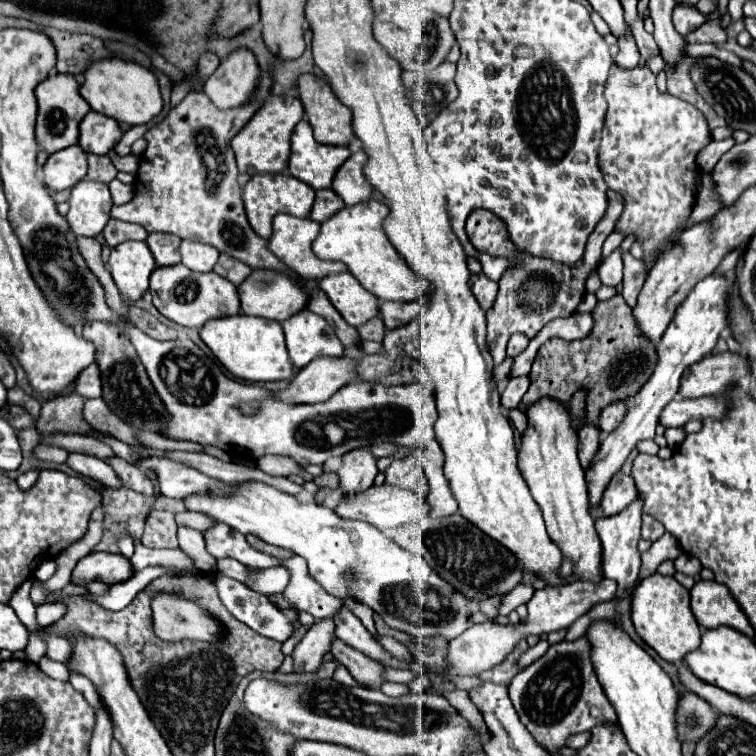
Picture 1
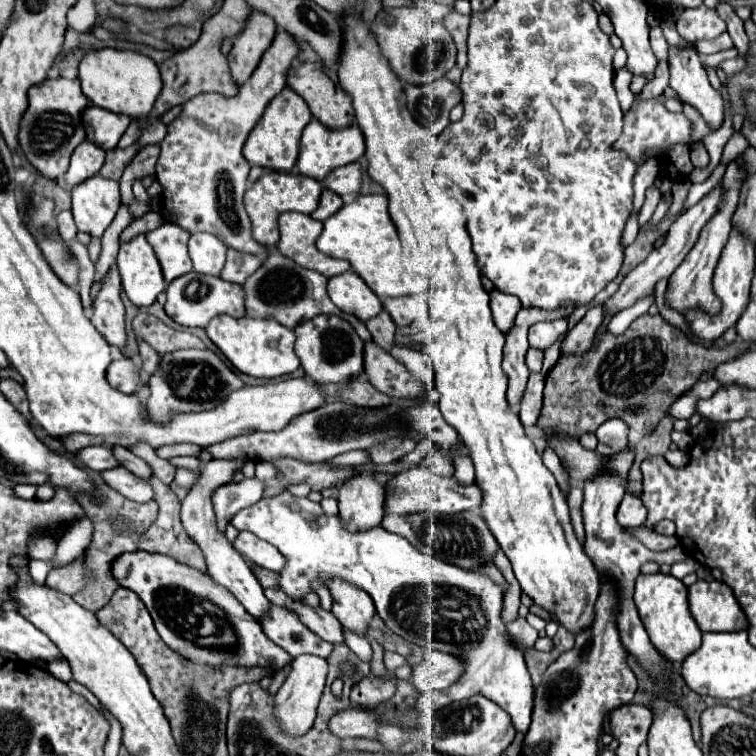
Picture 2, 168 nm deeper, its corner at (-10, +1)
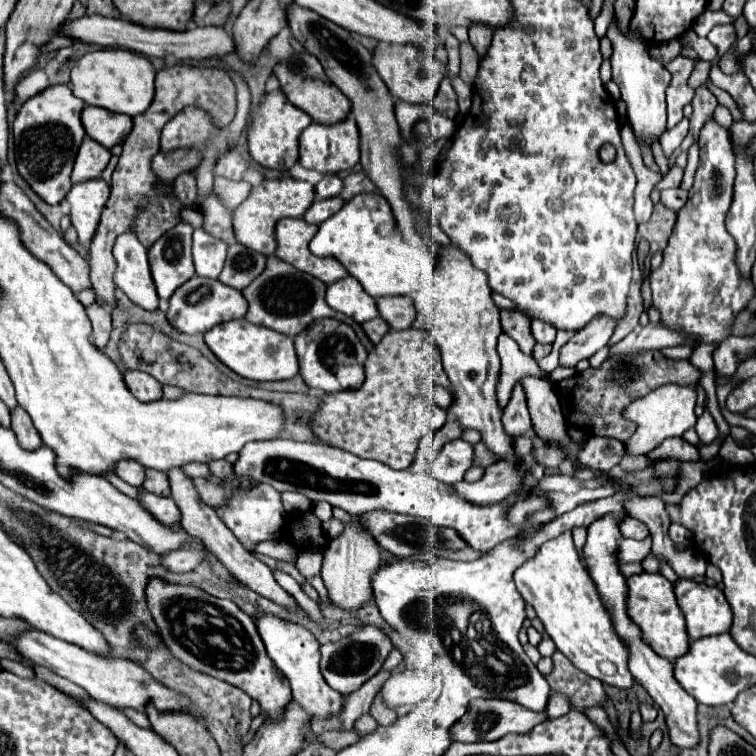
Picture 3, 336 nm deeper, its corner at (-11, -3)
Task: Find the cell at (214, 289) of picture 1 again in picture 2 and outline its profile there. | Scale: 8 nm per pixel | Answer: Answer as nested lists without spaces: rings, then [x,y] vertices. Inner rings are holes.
[[[187,273],[177,277],[167,287],[167,303],[165,313],[183,327],[207,327],[207,323],[221,313],[227,313],[231,317],[243,317],[245,315],[245,291],[237,283],[223,281],[221,277],[207,277],[201,273]]]

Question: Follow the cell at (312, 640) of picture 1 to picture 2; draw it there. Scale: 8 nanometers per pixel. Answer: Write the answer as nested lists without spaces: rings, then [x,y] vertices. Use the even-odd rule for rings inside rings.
[[[299,655],[297,659],[293,659],[291,673],[287,675],[281,689],[277,691],[275,703],[273,703],[275,721],[279,723],[279,729],[285,735],[299,737],[299,735],[305,735],[313,727],[319,697],[321,697],[323,687],[325,687],[325,677],[327,677],[327,661],[325,659],[315,657],[315,655]]]

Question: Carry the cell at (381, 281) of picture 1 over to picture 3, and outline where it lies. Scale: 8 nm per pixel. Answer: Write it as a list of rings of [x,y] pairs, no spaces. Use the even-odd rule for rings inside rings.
[[[360,193],[354,199],[346,201],[344,207],[328,217],[314,239],[310,241],[310,251],[316,257],[334,257],[338,259],[352,277],[356,277],[364,291],[378,299],[387,296],[408,296],[420,289],[416,283],[416,261],[414,251],[404,241],[398,231],[396,219],[388,201],[380,193]],[[414,281],[414,283],[412,283]]]

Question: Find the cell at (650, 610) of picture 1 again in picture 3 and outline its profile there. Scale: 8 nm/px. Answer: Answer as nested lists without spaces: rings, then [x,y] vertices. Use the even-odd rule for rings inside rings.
[[[640,573],[632,575],[628,579],[628,611],[630,619],[640,625],[642,633],[646,635],[646,643],[654,647],[654,651],[670,661],[676,661],[678,657],[686,655],[690,649],[690,637],[686,631],[686,619],[678,607],[676,595],[674,595],[674,585],[660,573]]]

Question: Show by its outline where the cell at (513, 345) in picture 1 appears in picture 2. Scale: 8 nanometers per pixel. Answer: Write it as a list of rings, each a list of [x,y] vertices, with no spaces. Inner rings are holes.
[[[567,318],[539,321],[539,323],[531,325],[529,327],[529,345],[533,349],[545,351],[547,347],[551,347],[559,339],[559,335],[563,335],[567,331],[567,325]]]

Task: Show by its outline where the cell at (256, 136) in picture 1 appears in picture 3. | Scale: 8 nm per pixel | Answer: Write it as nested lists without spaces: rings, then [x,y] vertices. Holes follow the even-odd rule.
[[[282,91],[266,93],[264,101],[260,103],[260,115],[256,117],[248,133],[248,149],[252,159],[266,169],[288,171],[298,161],[298,137],[310,123],[310,115],[294,107]]]

